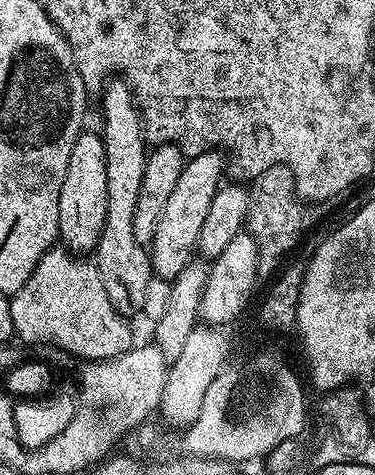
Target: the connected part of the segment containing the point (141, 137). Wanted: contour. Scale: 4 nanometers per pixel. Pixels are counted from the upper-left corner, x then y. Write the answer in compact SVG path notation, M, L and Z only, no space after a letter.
M124 81L106 82L100 92L101 119L105 122L103 138L107 149L107 215L103 233L97 242L95 266L107 289L107 298L120 315L140 316L147 296L147 285L155 276L146 244L135 241L135 205L139 203L139 185L143 185L143 169L147 144L137 100Z

